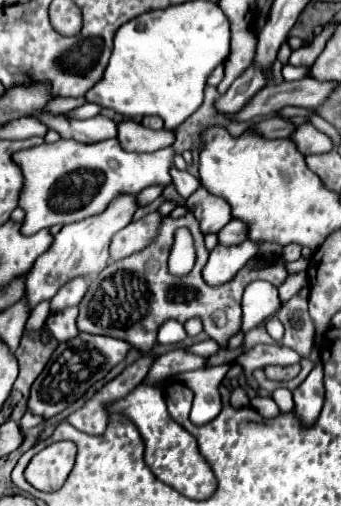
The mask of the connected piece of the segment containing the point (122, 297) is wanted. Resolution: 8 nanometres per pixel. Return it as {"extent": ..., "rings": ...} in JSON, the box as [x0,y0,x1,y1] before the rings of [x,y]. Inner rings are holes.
{"extent":[67,212,287,436],"rings":[[[189,212],[187,216],[177,218],[177,220],[167,216],[167,220],[163,220],[163,228],[159,230],[159,236],[151,242],[151,246],[147,246],[145,250],[141,250],[129,258],[109,264],[97,278],[91,280],[91,286],[79,304],[77,328],[81,332],[103,334],[103,336],[125,340],[127,344],[131,344],[131,348],[135,348],[139,352],[139,360],[129,364],[117,378],[109,380],[99,392],[95,392],[85,402],[85,406],[81,406],[73,414],[69,414],[67,416],[69,424],[73,424],[81,432],[95,434],[95,436],[103,434],[107,430],[109,414],[105,412],[103,404],[109,404],[111,400],[119,400],[121,396],[127,396],[135,388],[135,384],[141,384],[145,380],[151,364],[155,362],[153,348],[157,346],[157,330],[163,322],[167,322],[167,320],[185,322],[191,316],[201,316],[203,330],[207,332],[207,336],[211,340],[215,340],[219,344],[219,348],[227,348],[229,338],[233,334],[237,334],[239,326],[241,326],[241,296],[243,296],[245,286],[251,284],[253,280],[267,280],[267,282],[281,286],[281,282],[287,278],[287,272],[283,266],[253,270],[251,268],[253,262],[249,262],[231,282],[211,288],[201,278],[201,268],[205,264],[207,264],[207,250],[203,244],[203,234],[199,230],[197,218]],[[181,226],[191,230],[191,236],[195,240],[195,252],[197,252],[195,266],[187,276],[171,274],[169,266],[167,266],[169,252],[163,252],[163,250],[173,248],[175,230]]]}

